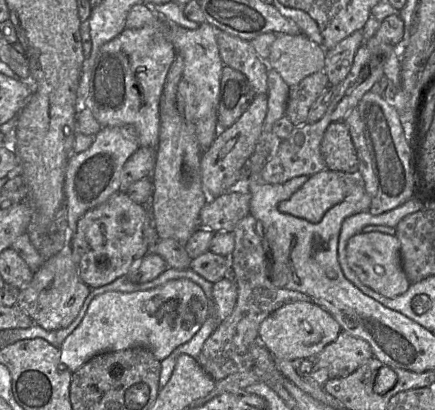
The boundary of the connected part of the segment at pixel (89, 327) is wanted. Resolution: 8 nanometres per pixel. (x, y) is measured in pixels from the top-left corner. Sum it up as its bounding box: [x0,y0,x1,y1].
[61,278,213,372]

